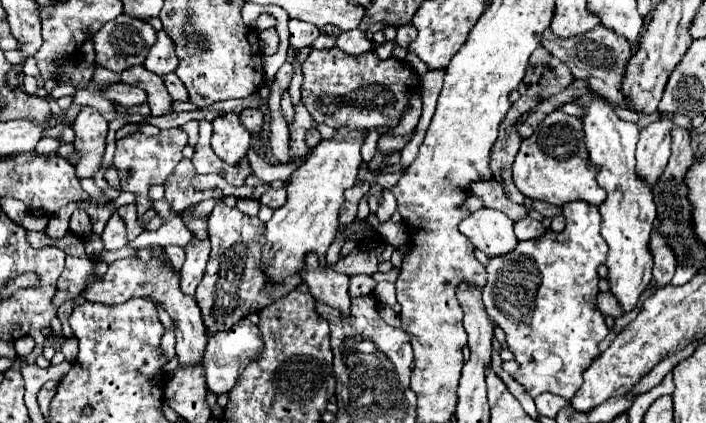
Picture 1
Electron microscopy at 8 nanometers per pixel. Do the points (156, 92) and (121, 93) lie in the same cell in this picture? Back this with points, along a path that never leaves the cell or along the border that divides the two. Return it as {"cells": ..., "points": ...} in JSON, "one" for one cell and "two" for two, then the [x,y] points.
{"cells":"two","points":[[106,87],[117,82],[124,82],[133,86],[138,86],[139,88],[141,88],[141,90],[145,91],[145,94],[147,94],[147,103]]}

